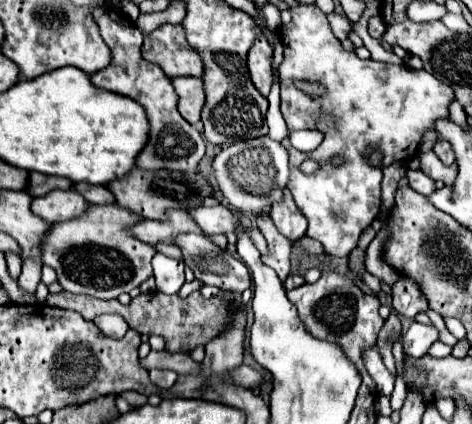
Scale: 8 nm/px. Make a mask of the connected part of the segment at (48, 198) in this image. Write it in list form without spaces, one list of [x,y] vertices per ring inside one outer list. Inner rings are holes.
[[[51,190],[31,202],[31,210],[43,218],[47,224],[71,220],[83,214],[89,204],[75,190]]]

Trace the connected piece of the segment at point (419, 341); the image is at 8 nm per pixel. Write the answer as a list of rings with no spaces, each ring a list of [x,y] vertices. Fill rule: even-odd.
[[[413,322],[401,340],[403,340],[405,354],[409,354],[413,358],[421,358],[427,354],[431,344],[439,340],[439,330],[433,324]]]

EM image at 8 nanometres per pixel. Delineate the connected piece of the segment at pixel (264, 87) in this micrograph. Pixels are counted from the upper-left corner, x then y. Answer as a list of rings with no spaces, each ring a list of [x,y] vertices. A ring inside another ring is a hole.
[[[259,34],[249,50],[247,56],[247,68],[251,74],[251,82],[255,84],[255,88],[267,96],[271,90],[271,58],[273,58],[273,50],[267,42],[267,38],[263,34]]]

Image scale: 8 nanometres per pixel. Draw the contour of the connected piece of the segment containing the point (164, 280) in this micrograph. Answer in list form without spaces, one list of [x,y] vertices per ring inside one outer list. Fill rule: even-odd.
[[[161,252],[153,256],[153,276],[157,282],[157,290],[163,294],[177,294],[181,286],[185,284],[185,274],[183,274],[183,260],[169,258]]]

